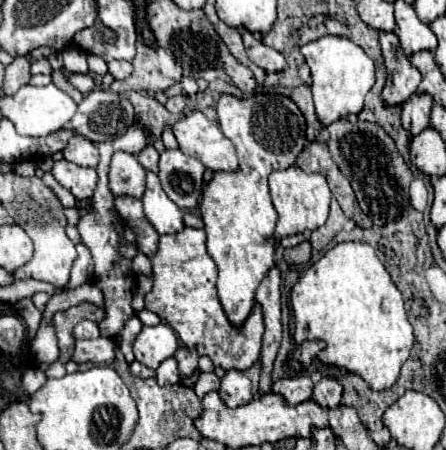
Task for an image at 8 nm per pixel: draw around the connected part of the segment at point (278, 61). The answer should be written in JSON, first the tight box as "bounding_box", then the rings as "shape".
{"bounding_box":[241,28,287,74],"shape":[[[241,28],[241,36],[243,36],[243,42],[245,42],[245,50],[247,50],[249,60],[255,62],[259,68],[263,68],[267,74],[283,72],[287,68],[285,56],[281,52],[269,48],[269,46],[265,46],[259,36],[251,34],[245,28]]]}

